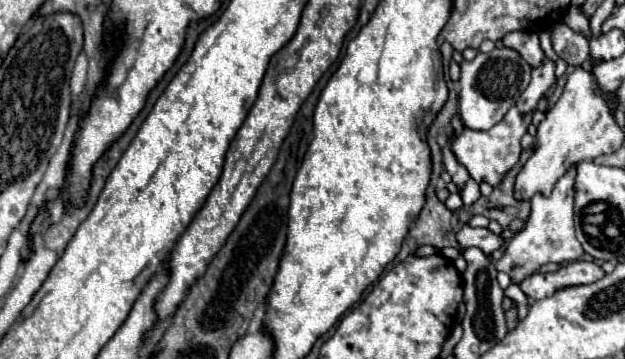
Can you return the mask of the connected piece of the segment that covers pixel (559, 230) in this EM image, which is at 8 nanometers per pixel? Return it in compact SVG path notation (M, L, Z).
M575 167L561 177L549 197L537 197L531 199L531 215L523 227L523 231L515 233L515 237L509 241L503 257L495 263L497 271L503 271L511 277L511 283L521 283L525 277L537 273L545 263L569 263L577 261L584 255L581 243L575 237L573 227L573 173Z

